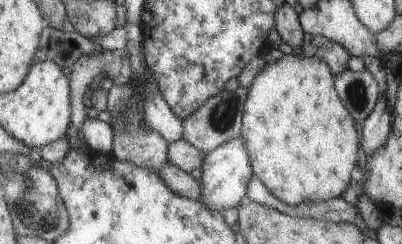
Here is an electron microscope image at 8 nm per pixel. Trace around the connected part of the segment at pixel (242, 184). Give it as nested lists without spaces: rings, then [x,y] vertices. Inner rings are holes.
[[[234,137],[226,143],[222,143],[218,149],[207,153],[205,157],[201,167],[200,185],[202,185],[202,193],[200,193],[200,202],[204,202],[208,209],[214,209],[218,213],[236,207],[249,194],[248,185],[254,174],[244,141],[241,137]]]

